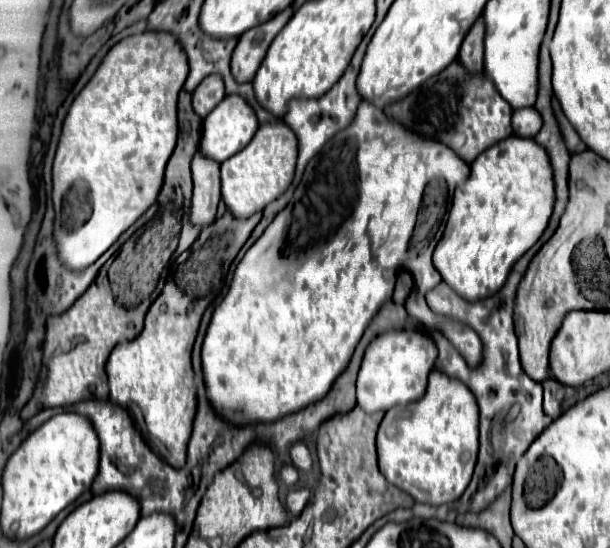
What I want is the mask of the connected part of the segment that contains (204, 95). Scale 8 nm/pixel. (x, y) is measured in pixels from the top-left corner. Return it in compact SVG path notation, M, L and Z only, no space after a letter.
M210 74L206 76L196 92L192 94L192 106L194 106L194 112L200 116L200 118L206 118L214 108L216 104L224 98L224 80L220 74Z

